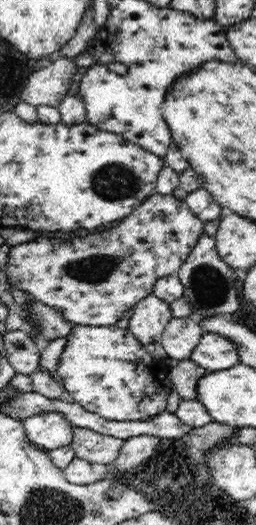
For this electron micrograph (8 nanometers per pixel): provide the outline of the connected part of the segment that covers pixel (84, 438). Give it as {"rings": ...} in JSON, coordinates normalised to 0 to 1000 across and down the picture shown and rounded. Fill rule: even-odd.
{"rings":[[[289,813],[281,829],[289,829],[289,838],[270,850],[289,855],[289,872],[387,882],[410,890],[453,876],[484,846],[484,836],[414,830],[328,813]]]}

